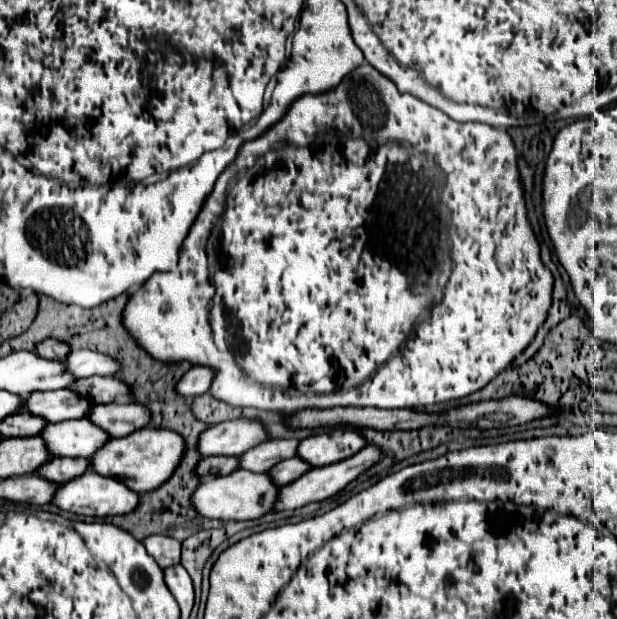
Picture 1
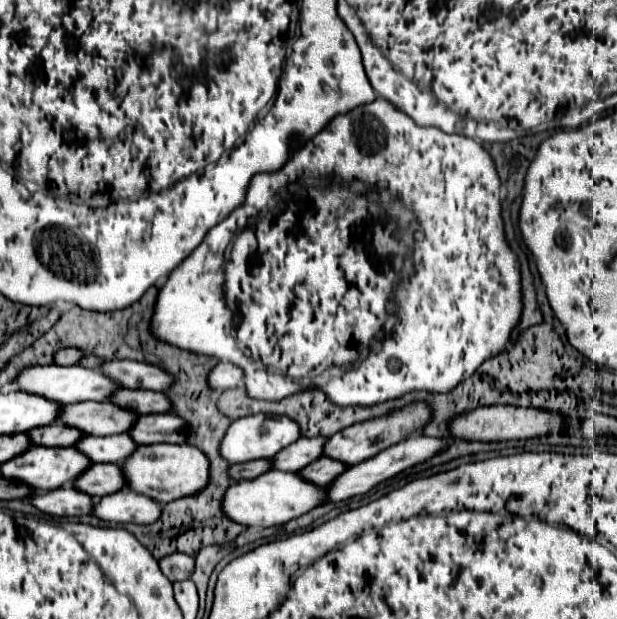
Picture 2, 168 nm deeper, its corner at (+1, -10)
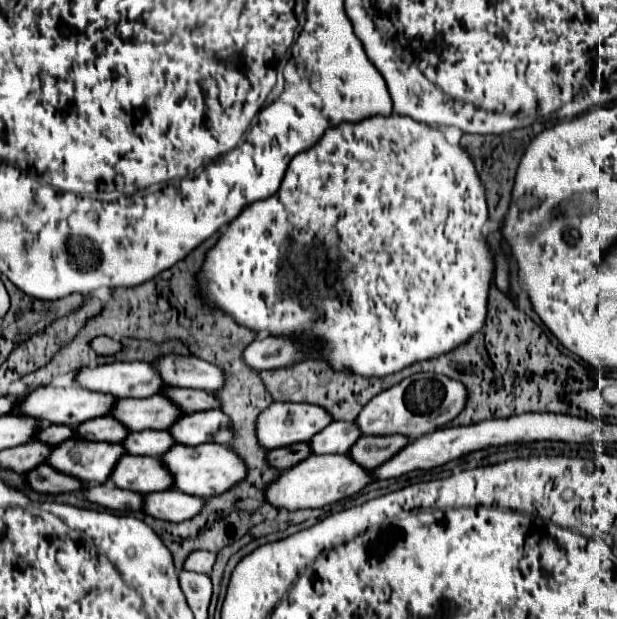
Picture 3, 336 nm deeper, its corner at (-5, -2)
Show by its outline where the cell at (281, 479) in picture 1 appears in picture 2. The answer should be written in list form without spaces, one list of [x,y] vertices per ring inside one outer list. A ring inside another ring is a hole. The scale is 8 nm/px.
[[[318,458],[314,462],[310,462],[310,466],[304,466],[298,474],[306,480],[312,482],[316,486],[328,486],[340,472],[344,472],[346,466],[332,460],[332,458]]]

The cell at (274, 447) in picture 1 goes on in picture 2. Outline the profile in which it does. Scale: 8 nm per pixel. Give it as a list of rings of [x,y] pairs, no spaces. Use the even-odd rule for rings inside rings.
[[[300,438],[298,442],[292,442],[286,446],[286,450],[280,450],[270,462],[274,462],[274,470],[286,470],[286,472],[298,472],[312,460],[318,460],[322,456],[322,446],[326,438]]]

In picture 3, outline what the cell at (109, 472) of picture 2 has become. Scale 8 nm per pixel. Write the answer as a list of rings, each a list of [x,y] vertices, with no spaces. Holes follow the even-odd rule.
[[[122,456],[110,478],[118,488],[140,494],[172,488],[172,474],[168,474],[164,462],[160,462],[160,458],[148,456]]]

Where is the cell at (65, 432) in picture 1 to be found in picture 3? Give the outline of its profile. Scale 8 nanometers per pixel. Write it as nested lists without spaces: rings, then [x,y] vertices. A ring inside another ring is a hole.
[[[142,430],[142,432],[130,432],[128,438],[124,440],[124,448],[128,454],[136,456],[160,456],[166,454],[168,448],[172,448],[176,440],[172,434],[160,430]]]

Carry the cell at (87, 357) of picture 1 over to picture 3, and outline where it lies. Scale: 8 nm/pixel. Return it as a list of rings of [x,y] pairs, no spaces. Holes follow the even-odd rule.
[[[168,354],[158,360],[158,370],[166,384],[176,388],[200,388],[214,392],[216,388],[224,386],[224,372],[196,356],[180,356]]]

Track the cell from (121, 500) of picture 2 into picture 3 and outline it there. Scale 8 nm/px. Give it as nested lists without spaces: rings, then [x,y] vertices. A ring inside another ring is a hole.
[[[172,488],[172,490],[154,492],[154,494],[144,496],[144,512],[154,518],[160,518],[160,520],[184,522],[184,520],[200,514],[200,510],[204,508],[204,502],[206,502],[204,498],[188,496],[188,494]]]

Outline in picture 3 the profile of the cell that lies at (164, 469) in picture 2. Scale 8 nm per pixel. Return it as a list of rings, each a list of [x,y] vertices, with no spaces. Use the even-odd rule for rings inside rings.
[[[212,442],[200,446],[176,444],[172,446],[172,450],[168,450],[162,456],[162,462],[172,472],[176,488],[200,498],[212,498],[216,494],[224,494],[224,490],[230,490],[230,486],[236,486],[236,482],[244,480],[248,474],[244,460],[240,460],[240,456],[236,456],[230,446],[212,444]]]

